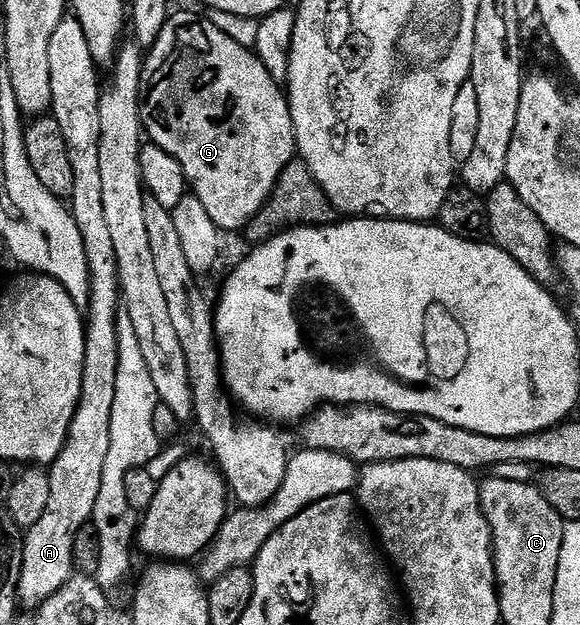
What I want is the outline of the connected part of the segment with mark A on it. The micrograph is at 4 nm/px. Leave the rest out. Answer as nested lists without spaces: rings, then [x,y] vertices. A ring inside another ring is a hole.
[[[73,16],[63,17],[61,22],[57,24],[57,28],[53,31],[53,38],[49,40],[49,80],[53,84],[53,100],[51,101],[50,113],[57,120],[57,124],[61,124],[61,132],[65,135],[65,144],[69,144],[69,161],[73,164],[73,180],[75,181],[75,193],[73,195],[74,209],[76,211],[84,210],[85,213],[95,213],[95,218],[85,218],[85,216],[77,217],[77,228],[81,228],[81,240],[85,244],[85,256],[89,264],[89,272],[91,273],[91,301],[85,307],[85,322],[87,332],[87,347],[85,348],[85,364],[83,365],[83,379],[81,380],[81,396],[77,404],[77,412],[73,416],[73,424],[69,428],[69,436],[67,443],[63,445],[63,450],[57,456],[57,460],[52,462],[49,467],[51,479],[49,480],[49,505],[45,508],[45,516],[41,516],[41,520],[37,520],[37,524],[33,524],[26,531],[23,540],[23,568],[19,577],[19,601],[24,607],[32,606],[38,608],[44,602],[49,600],[49,596],[53,596],[64,586],[73,576],[75,570],[75,537],[77,532],[81,532],[83,526],[88,525],[95,517],[95,505],[97,504],[97,496],[103,491],[103,473],[105,472],[105,460],[109,456],[109,448],[111,441],[109,440],[109,432],[111,431],[111,421],[113,420],[113,396],[117,396],[117,360],[119,359],[119,341],[117,340],[117,326],[119,324],[119,316],[121,313],[121,291],[119,288],[119,269],[117,268],[117,252],[113,252],[113,236],[109,236],[109,224],[105,224],[103,217],[99,216],[103,213],[103,201],[101,200],[101,160],[99,159],[99,145],[101,144],[101,112],[99,111],[99,96],[101,93],[101,82],[99,86],[100,67],[96,66],[93,60],[93,52],[89,52],[89,43],[85,41],[85,32],[81,29],[81,24]]]

